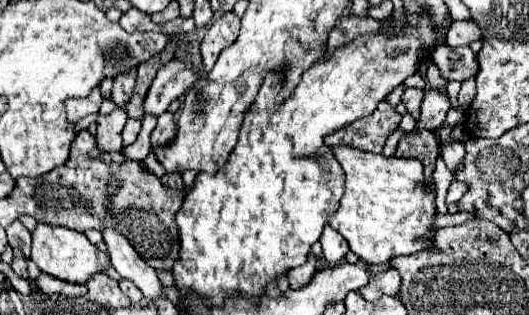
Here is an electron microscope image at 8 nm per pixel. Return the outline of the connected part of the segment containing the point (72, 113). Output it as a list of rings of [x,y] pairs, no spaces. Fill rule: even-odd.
[[[95,87],[95,91],[91,91],[91,95],[87,95],[87,99],[69,99],[69,101],[65,101],[69,121],[75,123],[89,113],[97,113],[99,107],[101,107],[101,101],[103,101],[103,97],[101,97],[99,87]]]

